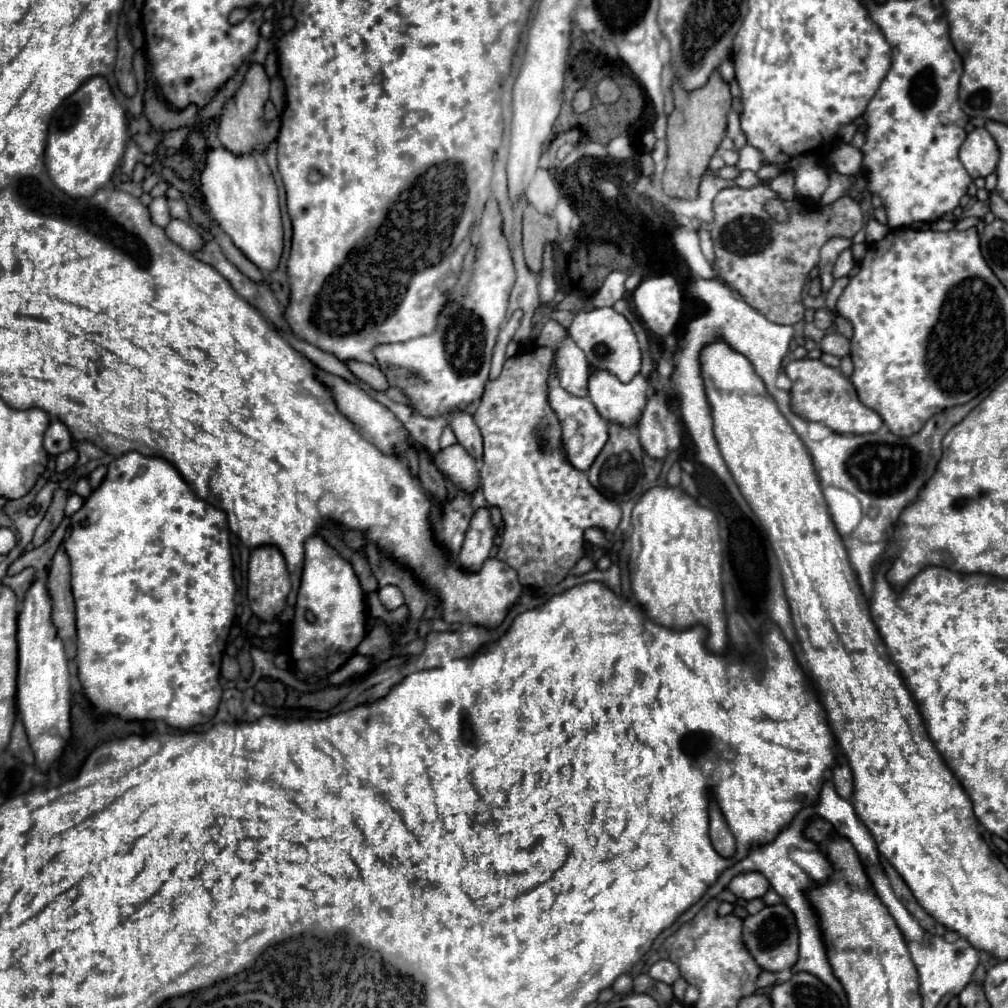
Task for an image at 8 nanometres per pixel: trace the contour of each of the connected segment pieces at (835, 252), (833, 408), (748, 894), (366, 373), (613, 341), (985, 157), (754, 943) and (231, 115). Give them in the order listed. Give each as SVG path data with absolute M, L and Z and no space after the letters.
M831 238L823 248L821 248L821 260L819 260L819 280L821 280L821 290L829 292L835 278L833 278L833 266L837 256L851 246L851 240L847 238Z
M793 360L785 366L785 374L793 382L791 386L791 408L797 416L809 422L825 422L837 434L863 434L863 432L877 432L883 426L881 416L861 404L855 396L855 388L837 368L823 364L821 360Z
M747 872L743 876L735 876L735 880L731 880L729 890L743 900L755 900L755 898L763 898L765 892L769 890L769 880L759 874L759 872Z
M347 362L347 366L351 368L353 374L357 374L373 390L379 390L379 392L389 390L389 380L387 380L387 376L379 368L371 366L371 364L363 364L363 362Z
M595 308L589 312L577 312L577 316L569 326L569 334L573 342L585 352L589 364L601 370L609 370L623 382L631 380L641 370L641 350L637 336L627 318L615 312L613 308Z
M975 128L973 132L967 134L959 158L969 172L971 178L987 176L995 170L997 160L999 160L999 148L993 140L993 136L985 128Z
M765 906L761 912L747 916L743 924L743 940L763 970L783 972L793 968L799 960L799 930L795 924L795 914L785 906Z
M251 64L245 72L245 78L235 92L223 106L223 114L219 116L219 130L217 140L231 152L249 152L251 148L263 148L277 138L279 132L279 118L265 124L263 122L263 106L269 100L269 76L265 74L261 64Z

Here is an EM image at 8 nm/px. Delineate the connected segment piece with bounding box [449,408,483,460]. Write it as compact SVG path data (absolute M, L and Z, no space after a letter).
M453 410L449 412L449 426L457 436L457 442L473 456L481 458L483 456L483 442L481 442L481 432L473 420L473 416L467 410Z

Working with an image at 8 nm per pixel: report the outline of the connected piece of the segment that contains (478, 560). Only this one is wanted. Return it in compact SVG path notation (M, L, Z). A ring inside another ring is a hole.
M477 508L471 516L471 524L457 556L457 564L463 570L479 570L481 564L489 558L495 534L497 532L491 522L489 508Z

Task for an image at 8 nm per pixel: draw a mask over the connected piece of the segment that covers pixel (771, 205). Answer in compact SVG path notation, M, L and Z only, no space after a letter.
M775 198L775 200L769 200L769 202L765 204L765 210L767 210L769 216L771 216L773 220L777 220L777 222L789 220L789 212L787 212L783 200L777 200L777 198Z

